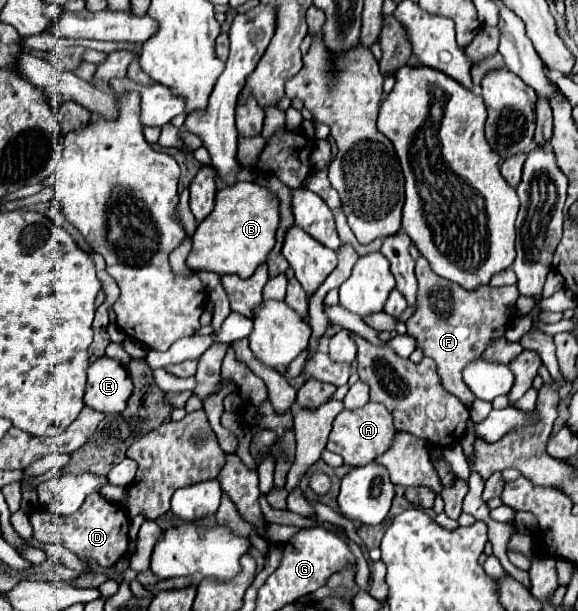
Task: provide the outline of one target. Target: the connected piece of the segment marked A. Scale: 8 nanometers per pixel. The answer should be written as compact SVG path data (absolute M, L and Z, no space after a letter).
M368 403L360 409L352 409L352 411L344 409L334 419L326 449L332 453L338 453L346 465L360 467L360 465L374 461L376 457L384 455L392 447L394 435L396 435L396 429L392 425L392 415L388 413L388 409L382 407L382 403Z

